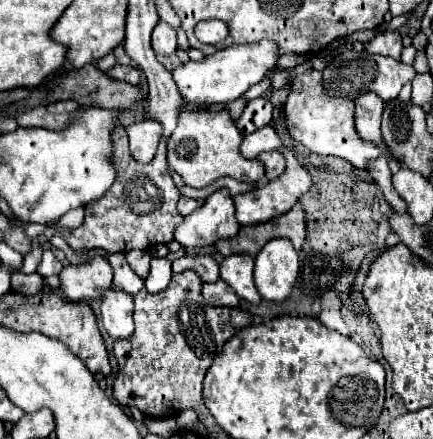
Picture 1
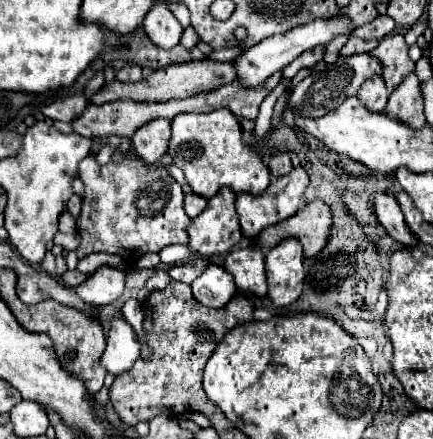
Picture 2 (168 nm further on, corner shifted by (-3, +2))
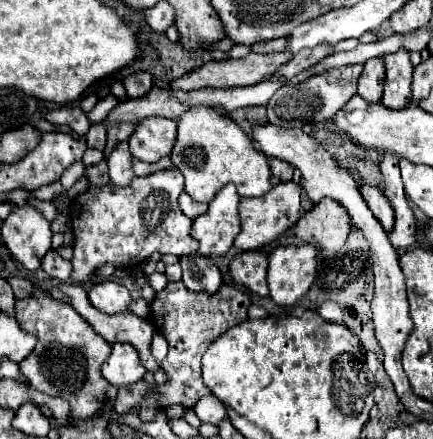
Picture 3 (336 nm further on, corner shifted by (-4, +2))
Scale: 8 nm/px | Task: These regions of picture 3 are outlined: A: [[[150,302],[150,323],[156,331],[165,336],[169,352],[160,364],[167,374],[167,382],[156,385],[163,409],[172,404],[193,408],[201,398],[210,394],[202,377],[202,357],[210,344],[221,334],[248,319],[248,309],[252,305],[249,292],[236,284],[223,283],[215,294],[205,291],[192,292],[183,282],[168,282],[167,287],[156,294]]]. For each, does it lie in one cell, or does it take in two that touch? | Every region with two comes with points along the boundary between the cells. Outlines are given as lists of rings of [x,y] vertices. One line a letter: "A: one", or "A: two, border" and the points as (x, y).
A: one

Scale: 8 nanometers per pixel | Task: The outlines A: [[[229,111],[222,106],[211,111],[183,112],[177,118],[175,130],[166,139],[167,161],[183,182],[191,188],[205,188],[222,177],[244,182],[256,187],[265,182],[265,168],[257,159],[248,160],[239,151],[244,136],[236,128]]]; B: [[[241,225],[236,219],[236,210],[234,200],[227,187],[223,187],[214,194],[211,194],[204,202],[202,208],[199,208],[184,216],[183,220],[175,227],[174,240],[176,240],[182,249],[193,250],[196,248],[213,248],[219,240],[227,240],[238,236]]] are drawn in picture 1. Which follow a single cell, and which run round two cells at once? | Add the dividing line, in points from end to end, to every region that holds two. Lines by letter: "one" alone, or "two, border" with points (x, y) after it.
A: one
B: one

